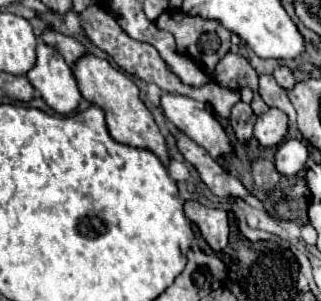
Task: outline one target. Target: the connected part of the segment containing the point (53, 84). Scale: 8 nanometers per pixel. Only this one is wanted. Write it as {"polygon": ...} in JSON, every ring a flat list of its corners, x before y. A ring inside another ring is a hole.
{"polygon":[[37,44,37,64,27,74,29,82,39,90,41,98,57,114,71,114,81,102,81,92,77,88,73,70,67,66,63,56,47,46]]}

